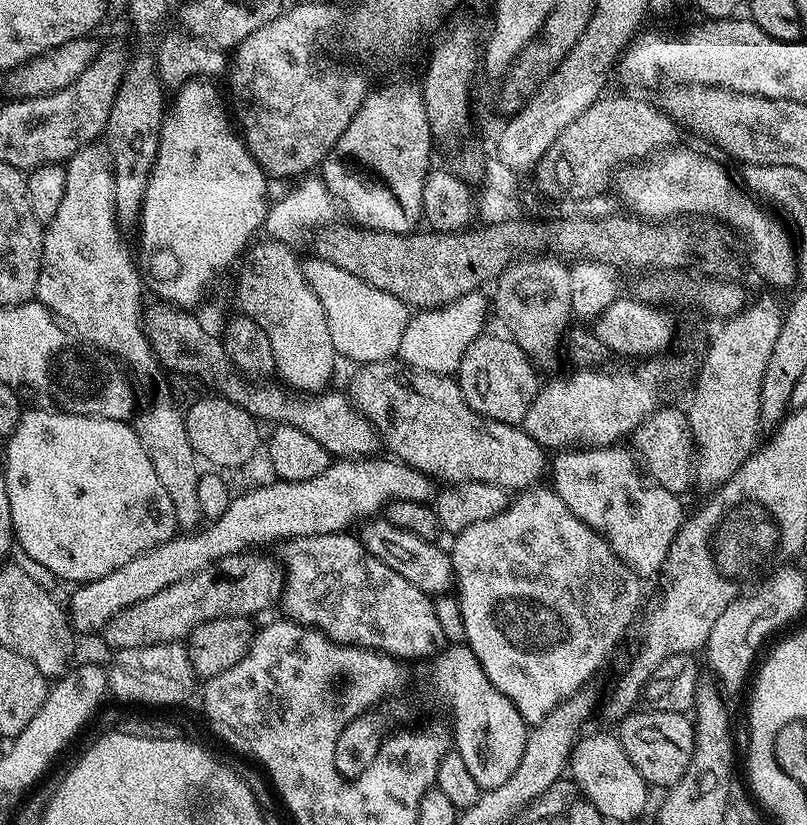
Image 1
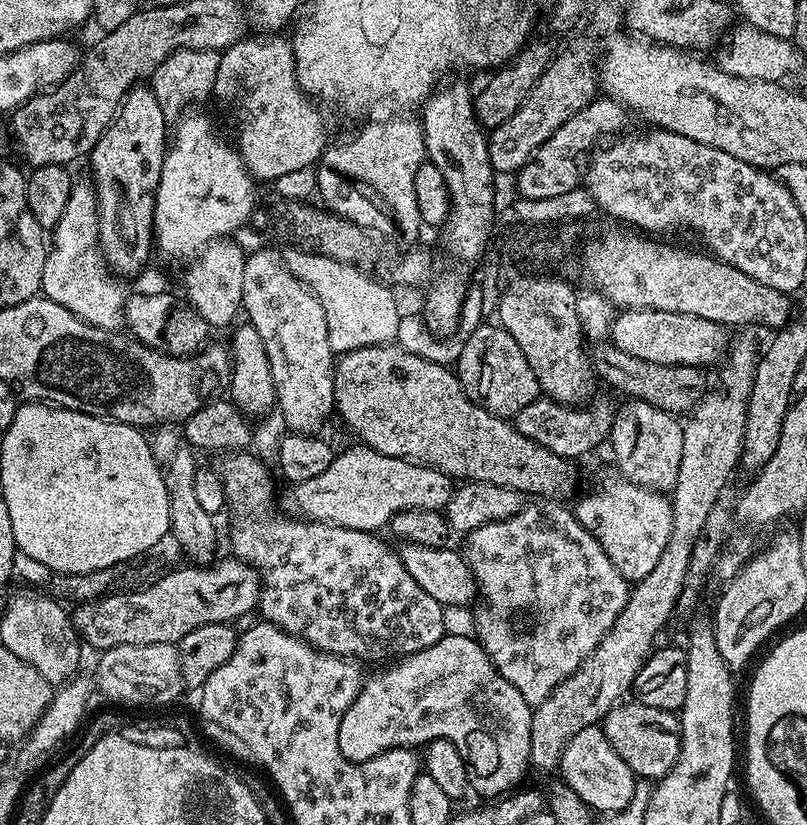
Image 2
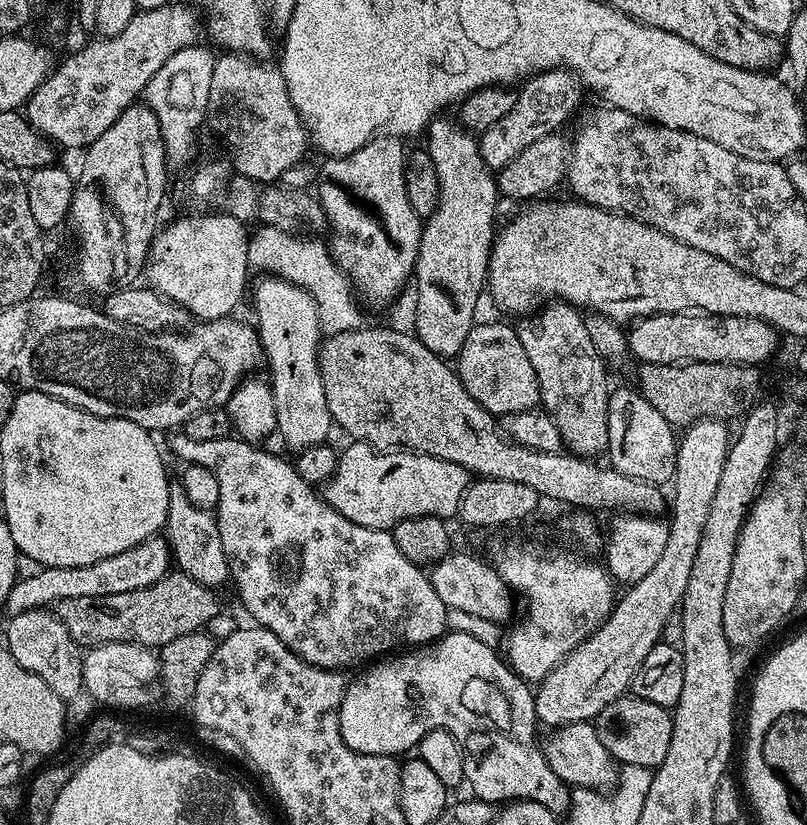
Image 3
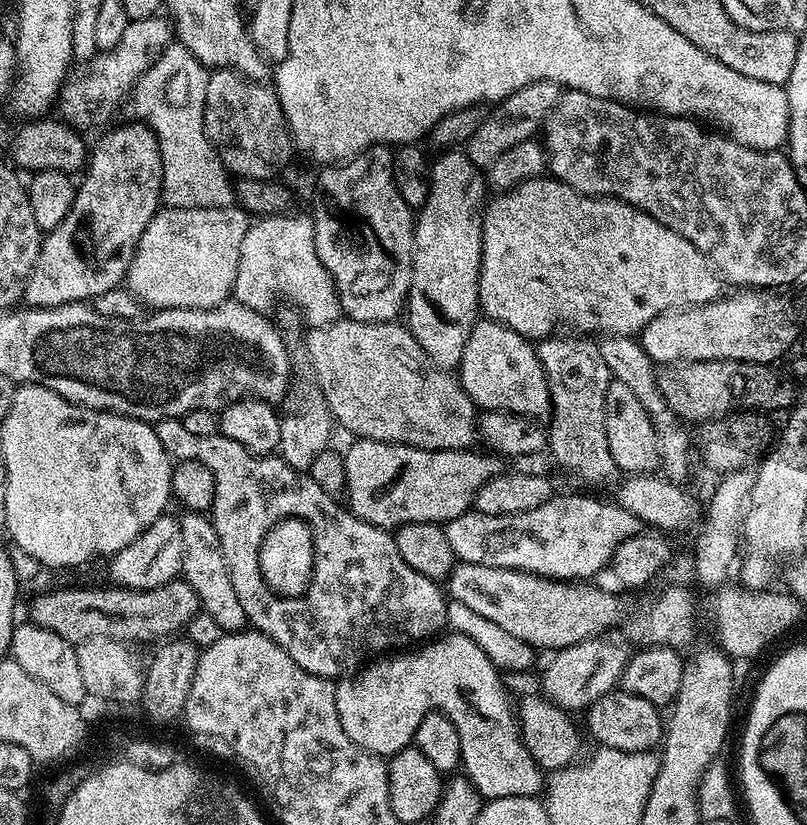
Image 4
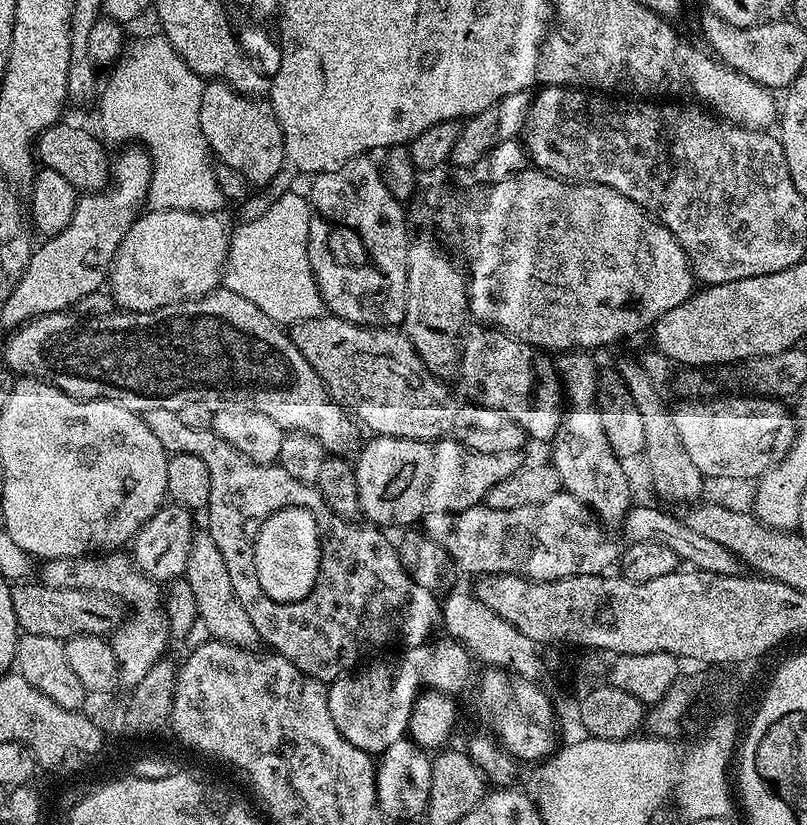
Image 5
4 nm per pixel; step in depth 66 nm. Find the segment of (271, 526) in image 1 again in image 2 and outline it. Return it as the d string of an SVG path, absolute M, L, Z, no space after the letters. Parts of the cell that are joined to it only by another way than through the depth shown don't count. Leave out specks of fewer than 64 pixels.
M367 446L348 448L345 452L337 451L333 455L330 466L318 474L318 478L309 478L301 484L291 485L292 504L297 508L299 515L305 520L317 520L323 524L342 526L350 530L379 533L380 527L387 525L399 512L406 510L434 510L435 512L447 509L448 500L452 496L454 487L453 477L445 472L431 468L429 464L417 464L414 460L403 460L397 456L387 456L378 450Z

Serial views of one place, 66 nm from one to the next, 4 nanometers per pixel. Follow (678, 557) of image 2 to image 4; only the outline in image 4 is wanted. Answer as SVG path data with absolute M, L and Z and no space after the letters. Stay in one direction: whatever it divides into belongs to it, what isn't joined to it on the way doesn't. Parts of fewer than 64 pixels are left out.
M594 636L591 640L583 640L582 642L578 642L574 646L566 646L565 648L559 649L555 653L556 656L552 661L548 664L548 669L544 672L544 689L542 689L543 695L547 697L547 699L551 700L552 703L557 704L558 707L567 710L569 713L576 714L576 711L579 710L587 710L591 704L594 702L598 702L598 698L602 698L602 694L606 694L607 692L613 691L620 683L620 675L623 674L625 666L628 664L628 657L630 655L629 649L624 649L622 645L619 644L616 640L608 640L612 638L605 638L604 636Z

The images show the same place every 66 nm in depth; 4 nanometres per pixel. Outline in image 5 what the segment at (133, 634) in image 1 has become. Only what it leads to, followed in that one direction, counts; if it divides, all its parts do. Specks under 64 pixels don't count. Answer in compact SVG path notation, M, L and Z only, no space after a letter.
M42 582L32 583L17 583L12 590L14 618L23 634L43 634L46 638L58 638L62 641L75 636L107 637L122 623L122 605L112 596L90 590L55 588Z

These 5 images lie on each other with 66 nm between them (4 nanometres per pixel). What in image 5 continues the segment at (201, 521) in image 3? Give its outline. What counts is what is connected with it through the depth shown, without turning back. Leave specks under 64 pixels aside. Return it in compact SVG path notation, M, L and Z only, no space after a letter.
M207 530L197 531L196 537L193 538L190 558L186 562L182 578L190 586L190 594L194 594L199 623L202 628L204 624L211 639L220 640L224 644L236 644L245 650L255 649L261 643L258 630L254 630L254 622L250 622L250 614L242 607L242 602L238 602L238 594L234 594L234 585L230 582L226 561Z

